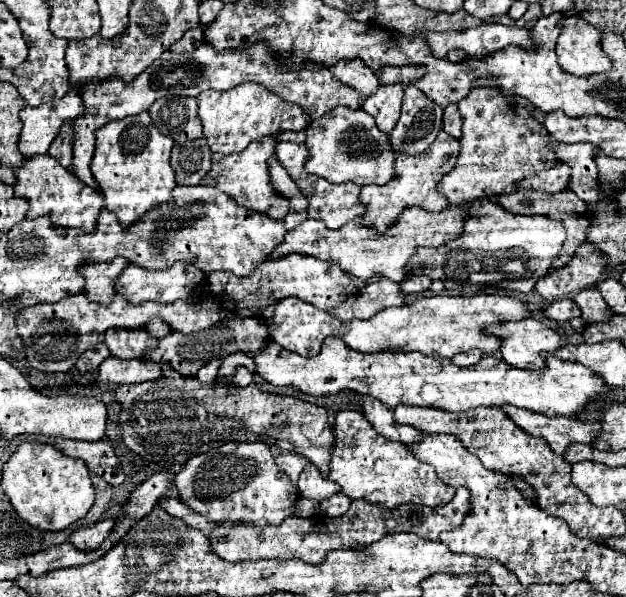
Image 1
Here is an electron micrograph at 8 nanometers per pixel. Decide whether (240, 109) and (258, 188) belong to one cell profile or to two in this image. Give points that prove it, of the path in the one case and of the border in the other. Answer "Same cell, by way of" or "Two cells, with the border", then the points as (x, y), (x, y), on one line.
Two cells, with the border (211, 153), (235, 154), (245, 150), (252, 142), (262, 138), (272, 137), (276, 139)

